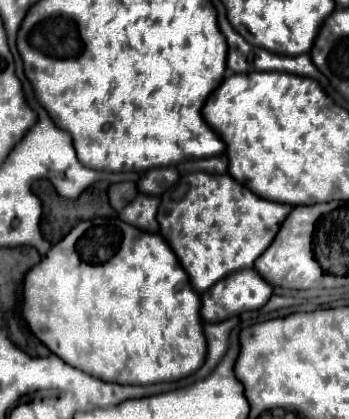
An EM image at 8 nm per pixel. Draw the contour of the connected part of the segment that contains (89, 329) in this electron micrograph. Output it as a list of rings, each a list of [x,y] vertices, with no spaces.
[[[116,216],[110,218],[92,218],[78,222],[60,242],[56,242],[48,254],[32,266],[24,276],[24,304],[22,304],[22,316],[28,322],[32,334],[48,346],[50,352],[54,352],[58,358],[66,360],[70,366],[76,366],[78,370],[84,370],[86,374],[92,374],[106,382],[116,384],[158,384],[158,382],[174,382],[180,378],[190,376],[196,372],[206,358],[206,338],[202,332],[202,318],[200,318],[200,296],[192,290],[188,282],[188,274],[184,274],[184,268],[180,266],[176,254],[168,246],[168,242],[160,234],[144,232],[140,228],[128,226]]]

